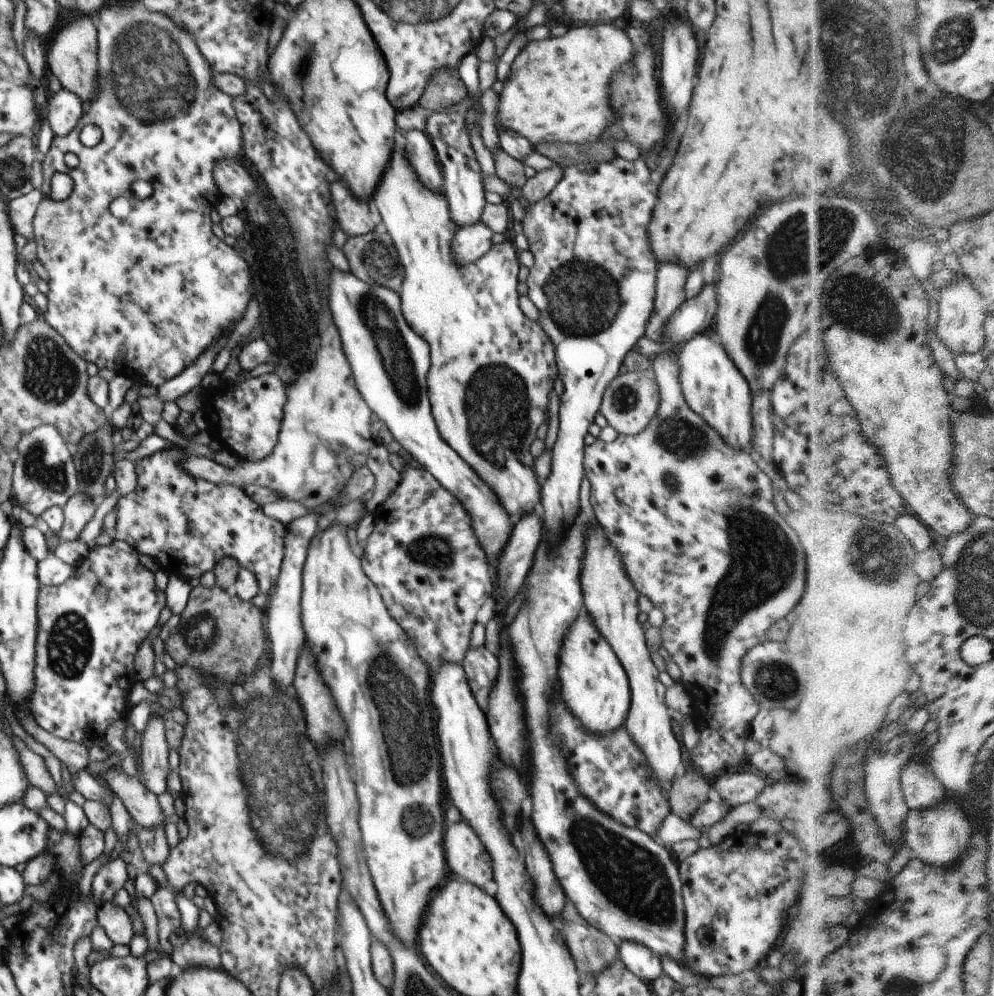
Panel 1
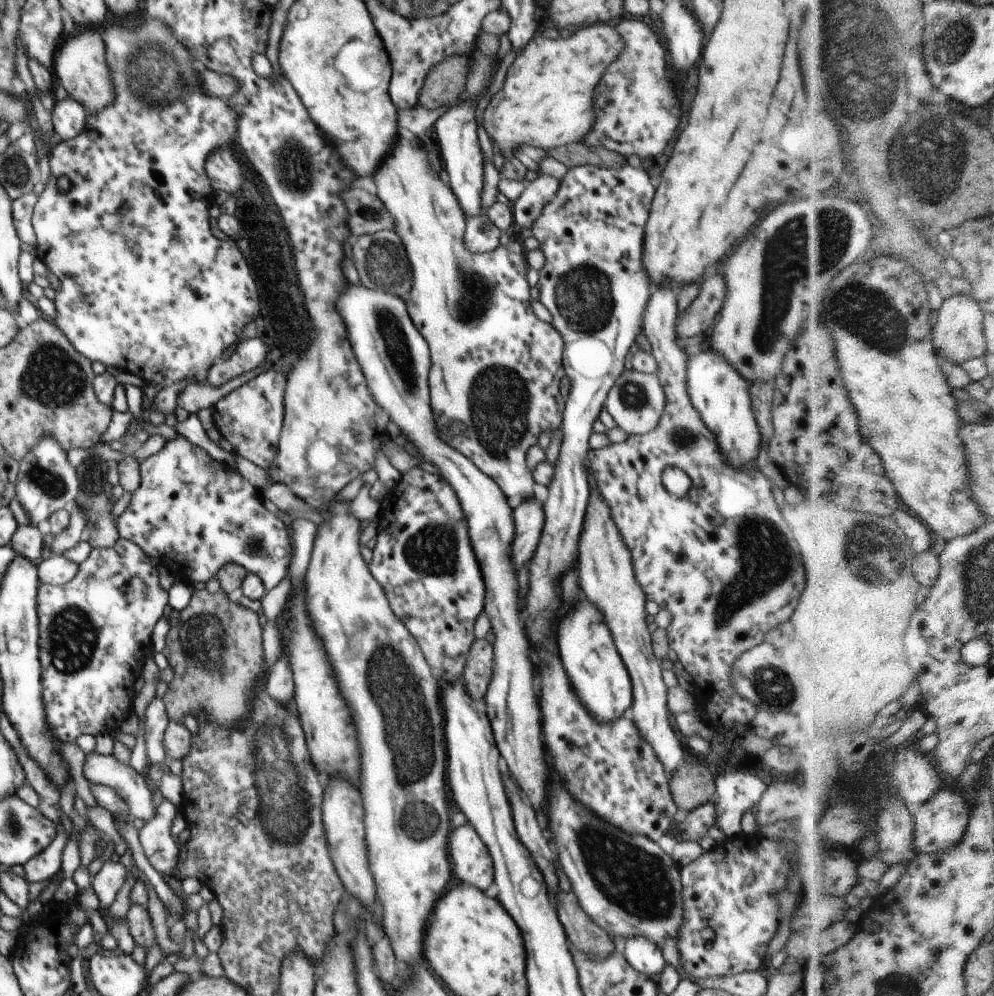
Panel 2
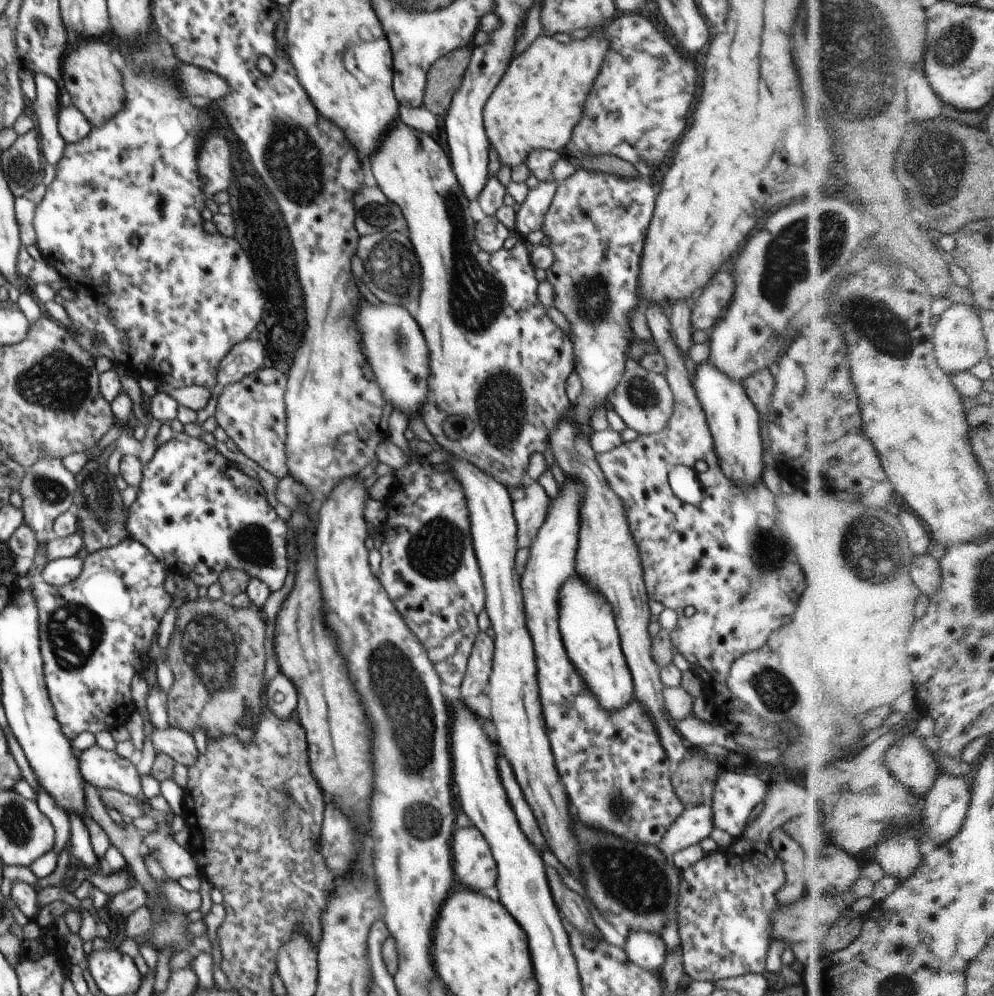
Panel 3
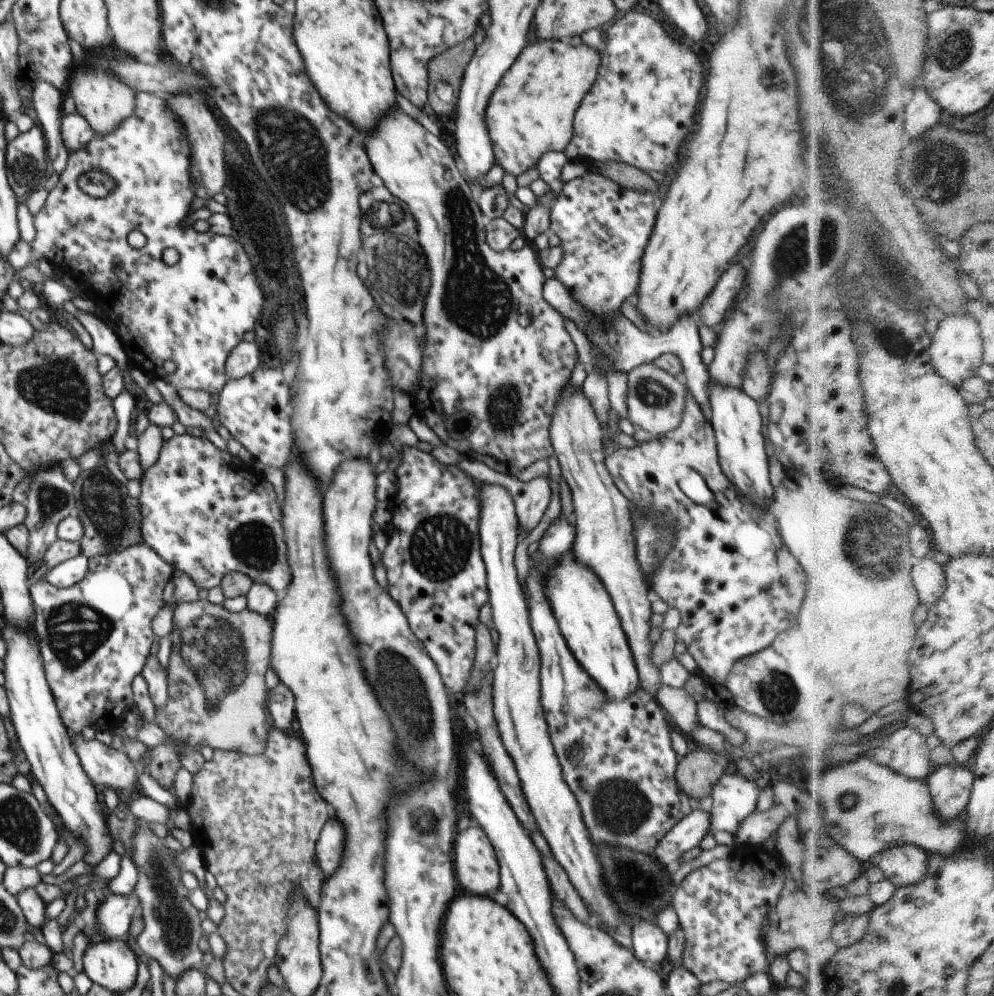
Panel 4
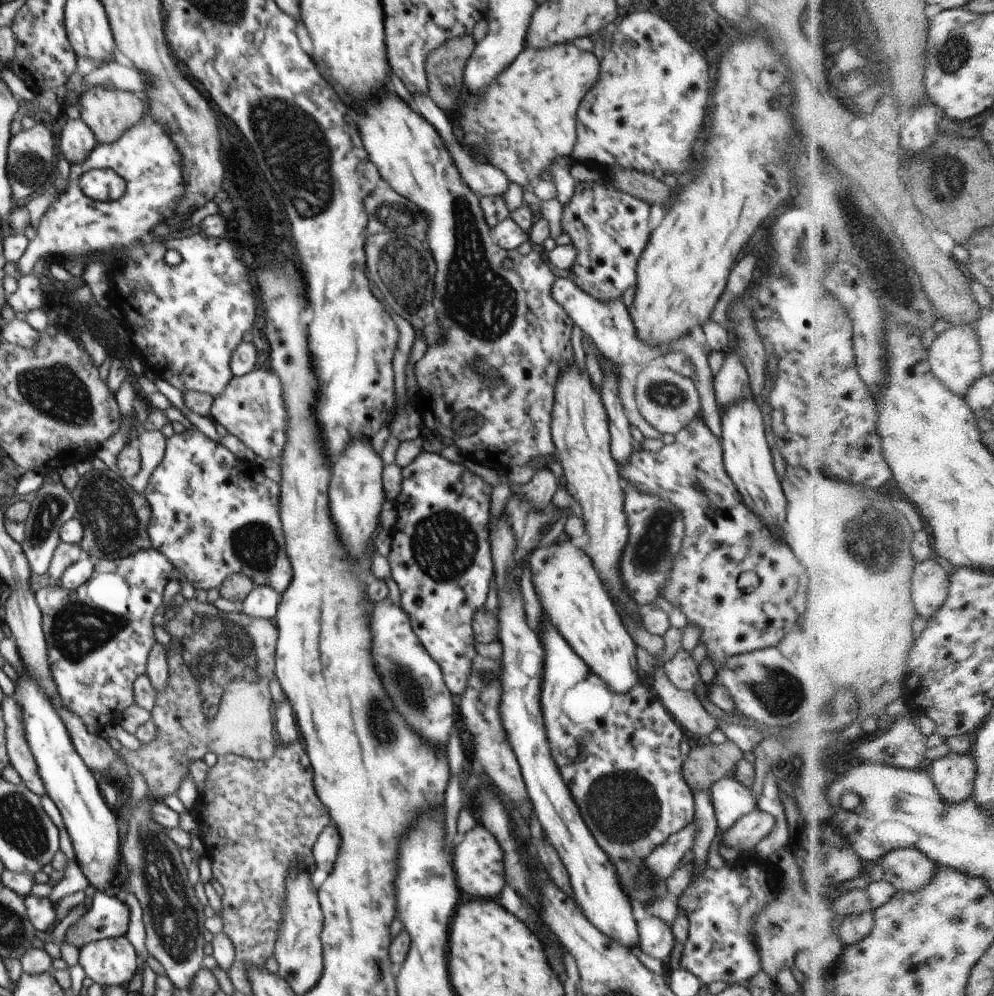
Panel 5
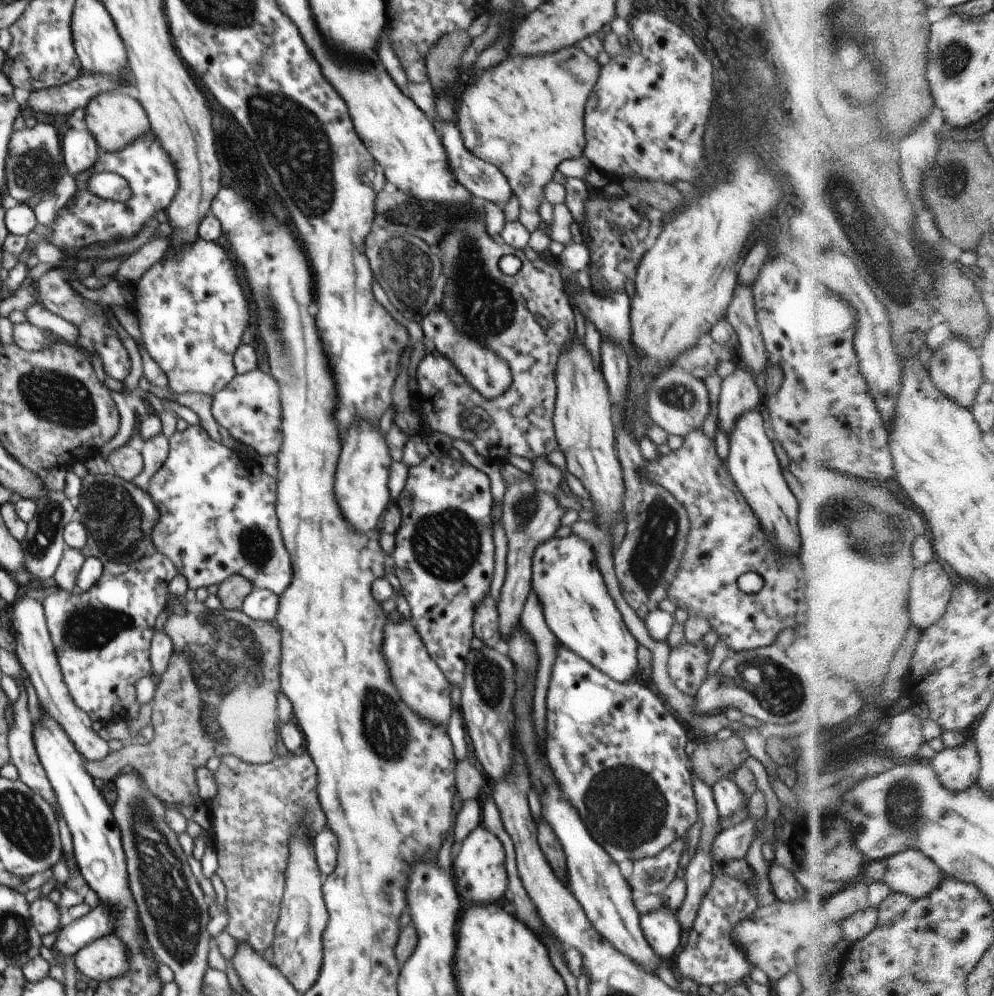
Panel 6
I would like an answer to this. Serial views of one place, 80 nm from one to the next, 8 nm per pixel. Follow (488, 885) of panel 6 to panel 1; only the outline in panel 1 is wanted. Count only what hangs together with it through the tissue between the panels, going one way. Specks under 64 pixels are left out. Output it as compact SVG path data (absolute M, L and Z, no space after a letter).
M462 820L444 830L445 859L457 878L482 888L492 880L492 860L479 836Z

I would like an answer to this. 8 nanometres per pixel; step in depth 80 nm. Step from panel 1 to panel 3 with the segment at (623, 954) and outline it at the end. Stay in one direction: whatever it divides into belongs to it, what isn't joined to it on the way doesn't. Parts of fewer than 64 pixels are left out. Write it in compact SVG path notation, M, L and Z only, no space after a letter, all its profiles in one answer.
M630 932L626 940L626 955L636 966L656 973L666 960L668 949L661 936L652 932Z

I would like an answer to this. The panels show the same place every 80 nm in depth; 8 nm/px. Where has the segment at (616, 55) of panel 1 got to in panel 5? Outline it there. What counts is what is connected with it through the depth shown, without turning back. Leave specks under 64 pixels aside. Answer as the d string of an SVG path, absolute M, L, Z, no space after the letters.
M556 44L546 50L525 47L516 60L506 68L480 96L470 96L460 116L464 144L469 148L486 147L488 164L500 168L509 182L530 189L530 180L538 180L540 173L560 158L570 157L576 144L576 120L580 102L598 80L600 62L593 52L579 50L574 44Z

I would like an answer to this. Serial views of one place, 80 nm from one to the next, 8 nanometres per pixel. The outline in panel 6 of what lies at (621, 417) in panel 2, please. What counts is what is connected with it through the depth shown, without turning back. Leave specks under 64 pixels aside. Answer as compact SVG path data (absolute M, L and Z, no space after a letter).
M666 367L658 376L656 382L646 390L646 412L650 421L656 424L668 435L686 436L692 430L702 427L702 422L710 414L710 398L708 388L702 379L694 378L682 368Z

